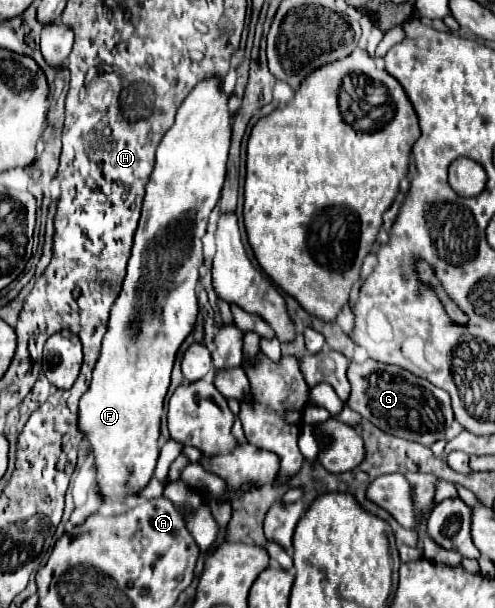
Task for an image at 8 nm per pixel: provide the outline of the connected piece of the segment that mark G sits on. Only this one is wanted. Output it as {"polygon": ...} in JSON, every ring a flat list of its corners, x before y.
{"polygon":[[367,359,361,365,351,363,347,377,351,383,351,397,347,405,385,433,429,447,435,441,445,439,445,431,455,421,449,395,427,379,417,377,401,367]]}

